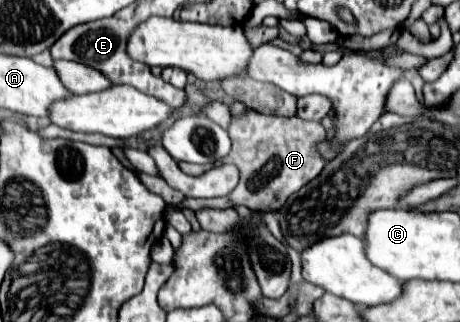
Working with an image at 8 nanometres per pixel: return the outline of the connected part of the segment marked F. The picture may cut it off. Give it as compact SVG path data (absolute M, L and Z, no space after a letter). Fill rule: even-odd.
M245 109L243 115L231 115L229 137L233 141L231 153L225 163L233 163L239 169L239 183L227 197L215 199L183 199L173 205L175 209L201 209L201 207L231 207L245 205L249 209L279 209L289 195L299 191L311 179L319 175L325 161L317 155L317 143L325 139L321 123L305 121L299 115L281 117L265 115L255 109Z

